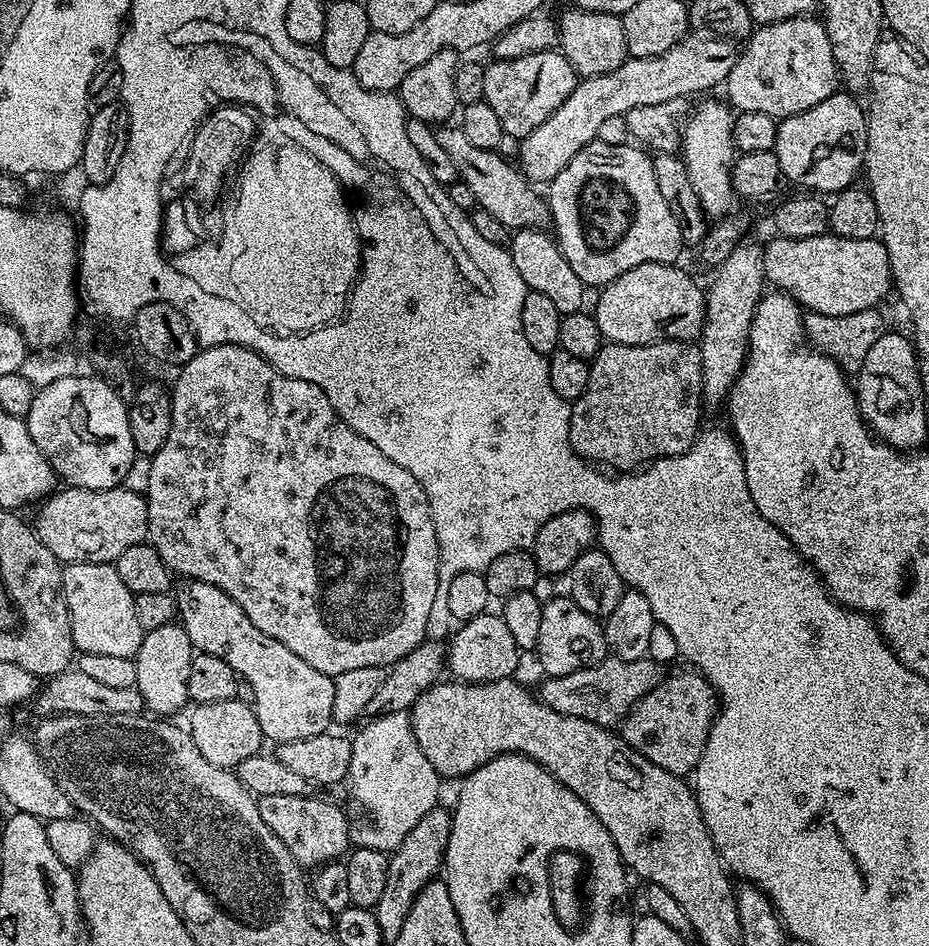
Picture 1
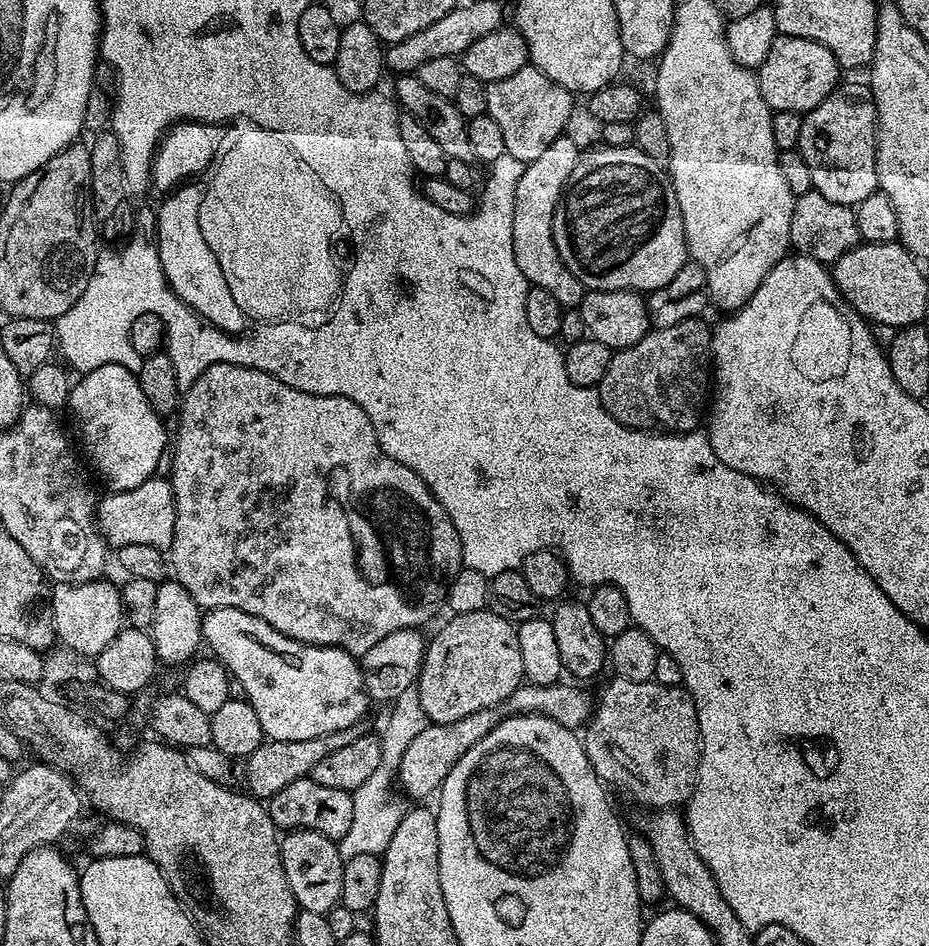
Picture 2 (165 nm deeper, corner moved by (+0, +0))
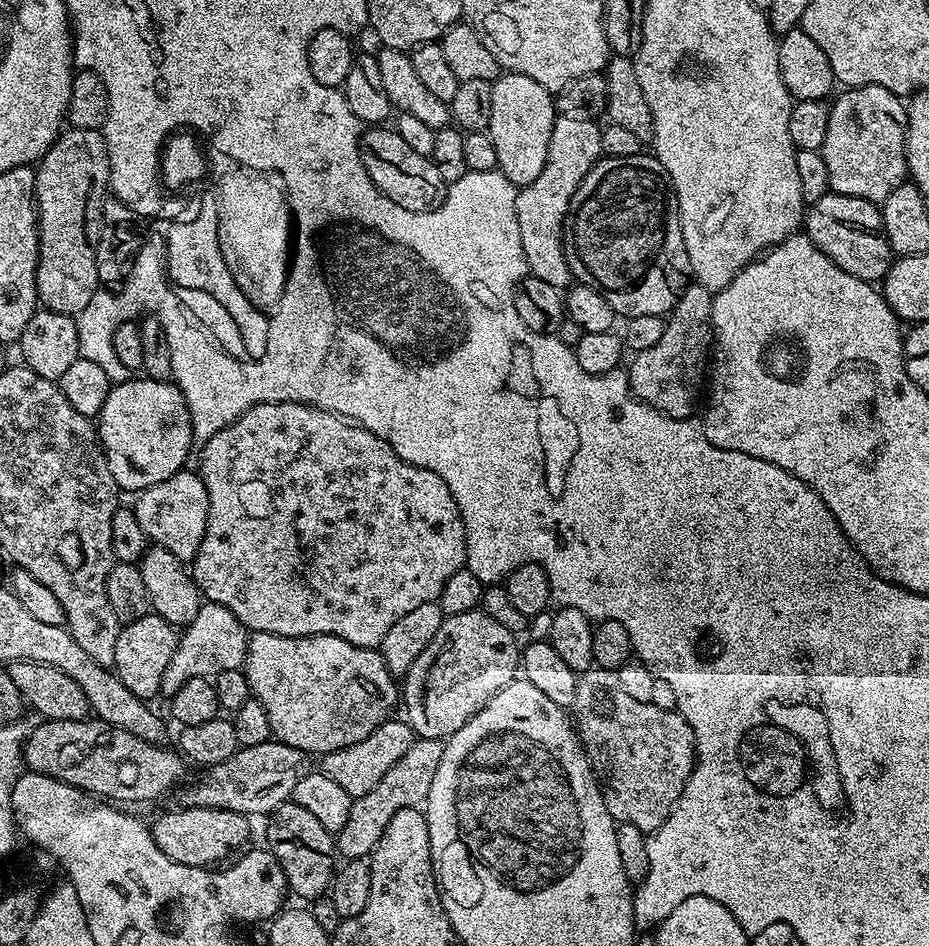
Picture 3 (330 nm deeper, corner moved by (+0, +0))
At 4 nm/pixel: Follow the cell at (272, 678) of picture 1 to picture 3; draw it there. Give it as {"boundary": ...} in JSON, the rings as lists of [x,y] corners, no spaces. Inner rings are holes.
{"boundary":[[[269,632],[251,633],[248,642],[248,656],[244,659],[242,670],[250,682],[253,697],[258,702],[262,702],[262,706],[266,706],[266,716],[270,718],[273,737],[279,740],[281,744],[294,746],[298,750],[309,754],[323,754],[334,750],[342,750],[342,746],[354,746],[354,742],[362,742],[362,738],[374,734],[374,730],[378,730],[378,726],[382,726],[382,722],[390,719],[395,713],[392,711],[398,708],[398,680],[386,666],[382,654],[374,648],[354,646],[337,636],[279,636]]]}

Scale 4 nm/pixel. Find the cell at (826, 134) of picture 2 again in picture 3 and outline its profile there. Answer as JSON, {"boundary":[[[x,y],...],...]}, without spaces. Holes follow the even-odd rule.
{"boundary":[[[873,84],[841,93],[831,101],[826,138],[819,151],[830,174],[829,189],[854,198],[883,202],[908,176],[904,157],[904,130],[908,126],[905,101],[886,90],[886,86]]]}

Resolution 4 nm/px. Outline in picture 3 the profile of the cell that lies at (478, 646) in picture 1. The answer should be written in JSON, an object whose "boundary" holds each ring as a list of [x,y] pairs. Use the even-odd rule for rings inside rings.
{"boundary":[[[482,610],[467,612],[466,614],[454,614],[445,616],[438,634],[414,658],[414,666],[402,677],[402,708],[405,708],[408,725],[412,731],[422,740],[444,740],[453,736],[478,710],[498,694],[513,680],[517,679],[522,668],[522,644],[517,633],[506,630],[506,626],[501,626],[499,622],[494,622]]]}

